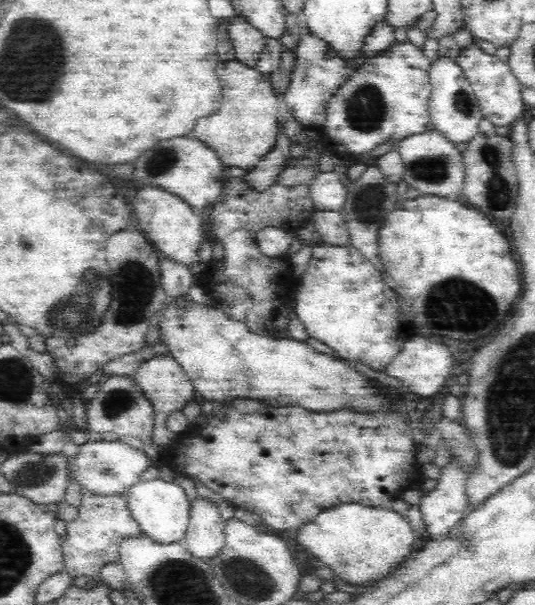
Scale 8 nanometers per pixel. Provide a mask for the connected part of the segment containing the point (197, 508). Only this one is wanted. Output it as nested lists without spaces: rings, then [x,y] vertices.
[[[198,499],[192,502],[190,522],[183,544],[193,557],[209,562],[218,558],[225,545],[224,525],[216,504]]]

